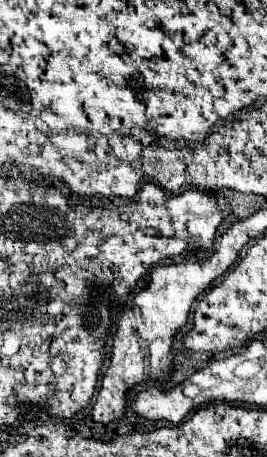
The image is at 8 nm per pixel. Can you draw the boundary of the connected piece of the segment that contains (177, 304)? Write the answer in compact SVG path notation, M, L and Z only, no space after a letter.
M225 234L219 238L219 246L207 260L190 263L181 262L171 266L157 266L153 268L147 286L139 292L139 300L135 300L135 306L127 306L121 310L117 330L113 334L113 350L109 368L105 370L101 378L101 390L97 396L97 402L93 406L93 420L109 424L111 420L117 420L123 416L125 410L125 392L149 378L157 378L165 382L171 372L171 344L175 332L187 322L191 300L201 294L201 288L207 288L211 284L211 278L217 278L217 274L223 274L239 254L239 246L225 244Z

